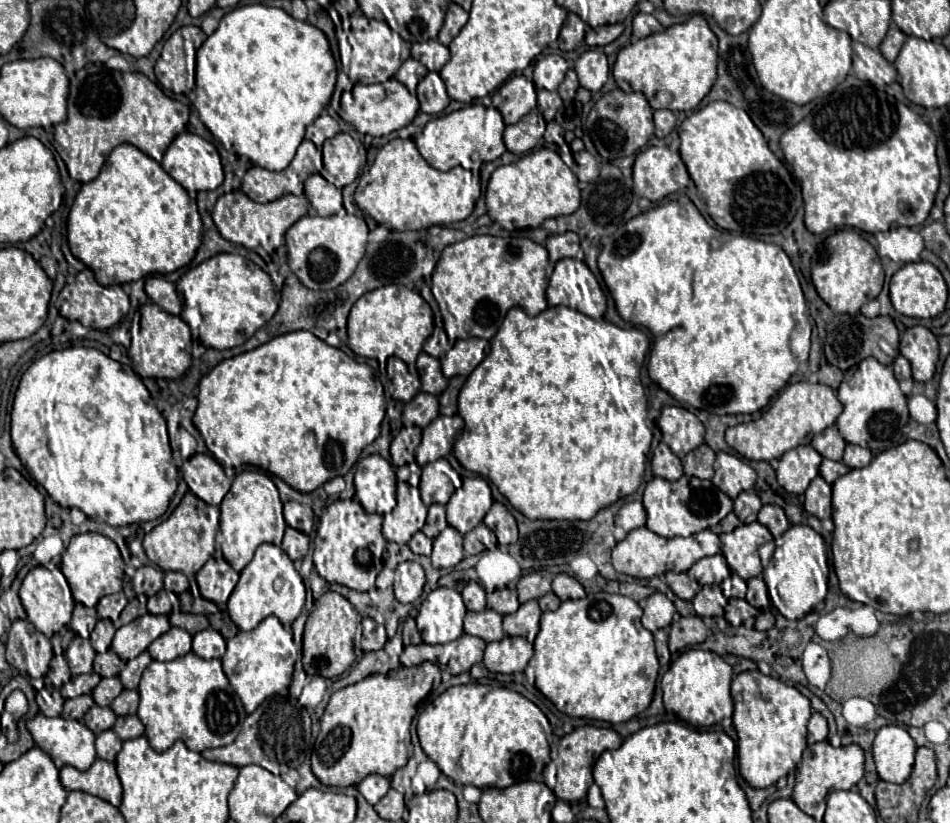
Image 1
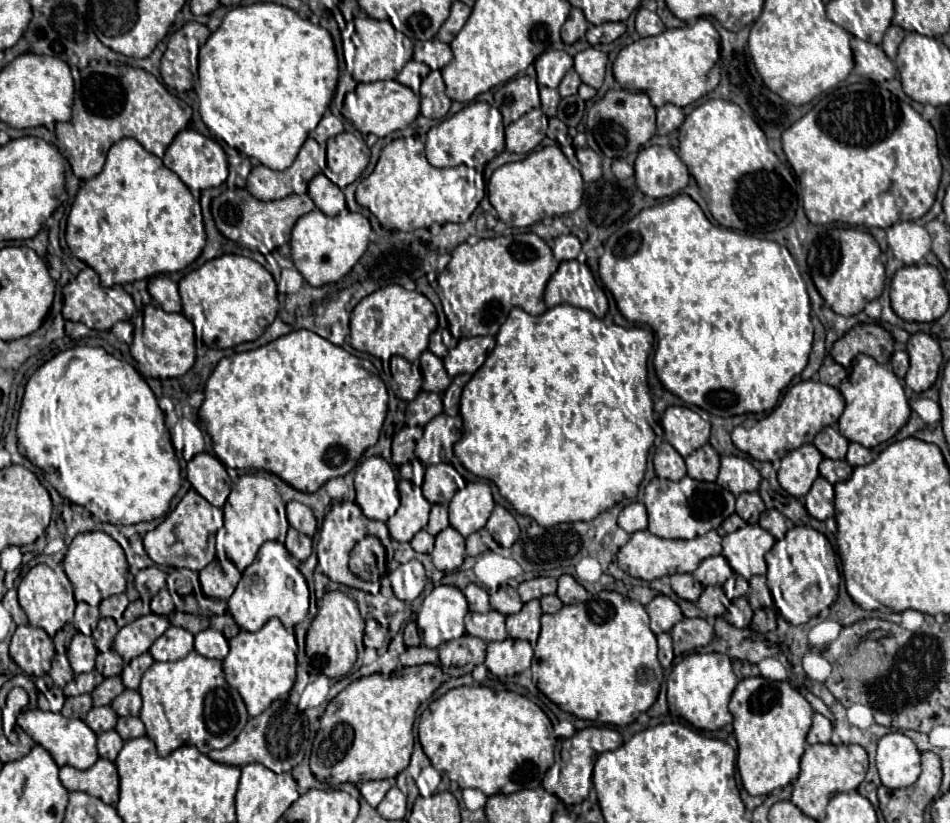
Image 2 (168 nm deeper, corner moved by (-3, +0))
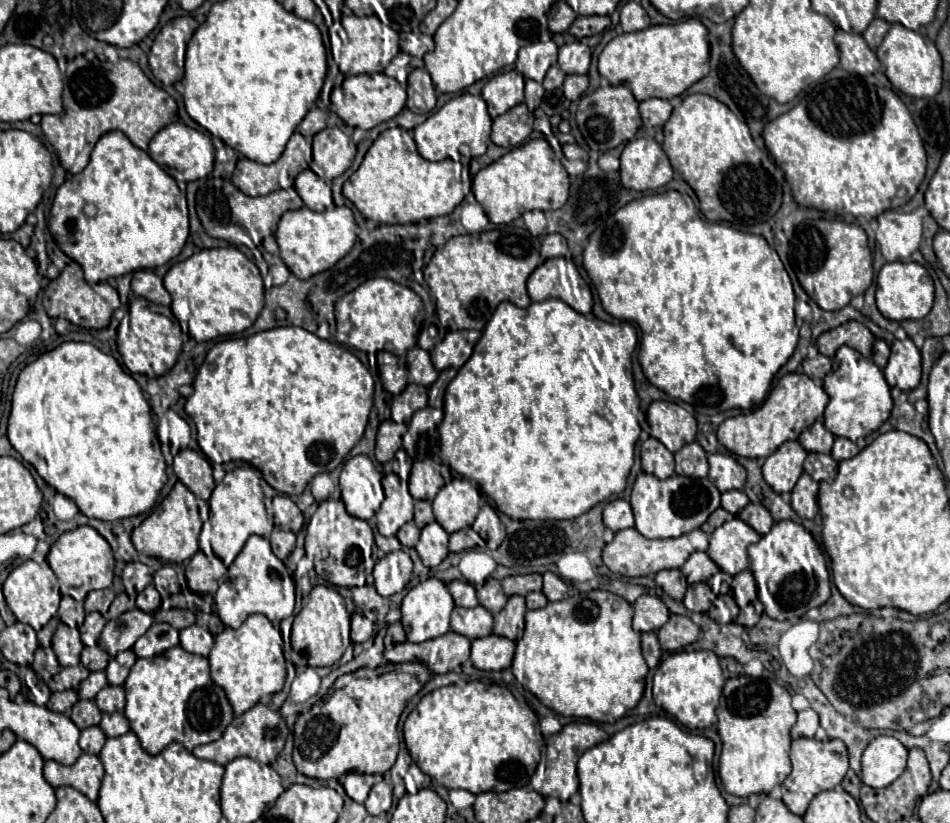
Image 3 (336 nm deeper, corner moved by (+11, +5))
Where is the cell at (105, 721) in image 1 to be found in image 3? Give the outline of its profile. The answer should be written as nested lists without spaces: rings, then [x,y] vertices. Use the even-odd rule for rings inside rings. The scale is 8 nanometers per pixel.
[[[78,700],[78,702],[72,706],[72,710],[70,710],[70,718],[72,718],[72,722],[74,722],[80,730],[84,730],[84,728],[88,728],[88,726],[100,724],[102,712],[98,710],[98,706],[96,706],[94,700]]]

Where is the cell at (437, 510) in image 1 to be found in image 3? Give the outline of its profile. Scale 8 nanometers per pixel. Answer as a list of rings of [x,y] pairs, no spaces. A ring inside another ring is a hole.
[[[416,500],[414,504],[414,522],[418,528],[424,528],[426,524],[434,522],[434,514],[432,514],[432,504],[426,500]]]

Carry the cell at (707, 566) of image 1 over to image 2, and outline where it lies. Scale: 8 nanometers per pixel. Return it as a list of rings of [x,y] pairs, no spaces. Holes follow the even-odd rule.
[[[716,555],[716,557],[704,559],[692,575],[704,587],[708,587],[708,585],[722,585],[728,577],[734,575],[734,571],[732,571],[732,567],[728,565],[728,561],[722,555]]]

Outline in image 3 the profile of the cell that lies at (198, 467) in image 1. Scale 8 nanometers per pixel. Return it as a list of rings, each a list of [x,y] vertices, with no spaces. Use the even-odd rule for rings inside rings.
[[[184,448],[174,456],[172,467],[178,480],[190,492],[194,492],[202,500],[210,498],[216,482],[212,478],[212,466],[202,454],[198,454],[190,448]]]

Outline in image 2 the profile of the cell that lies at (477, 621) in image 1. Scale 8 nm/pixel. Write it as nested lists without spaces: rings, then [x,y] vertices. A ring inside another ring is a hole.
[[[498,611],[488,613],[468,613],[466,615],[466,633],[490,641],[504,641],[508,637],[504,627],[504,615]]]

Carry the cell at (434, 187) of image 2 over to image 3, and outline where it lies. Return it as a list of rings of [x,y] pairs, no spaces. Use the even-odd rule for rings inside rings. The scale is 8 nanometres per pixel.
[[[384,130],[366,152],[360,168],[344,182],[342,194],[376,224],[410,224],[422,218],[446,216],[471,192],[469,168],[460,162],[428,162],[416,152],[408,130]]]

